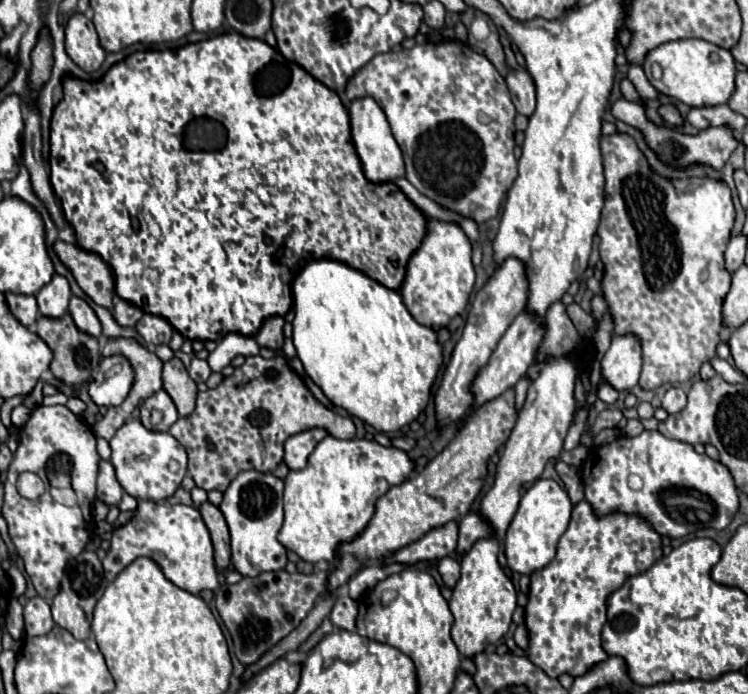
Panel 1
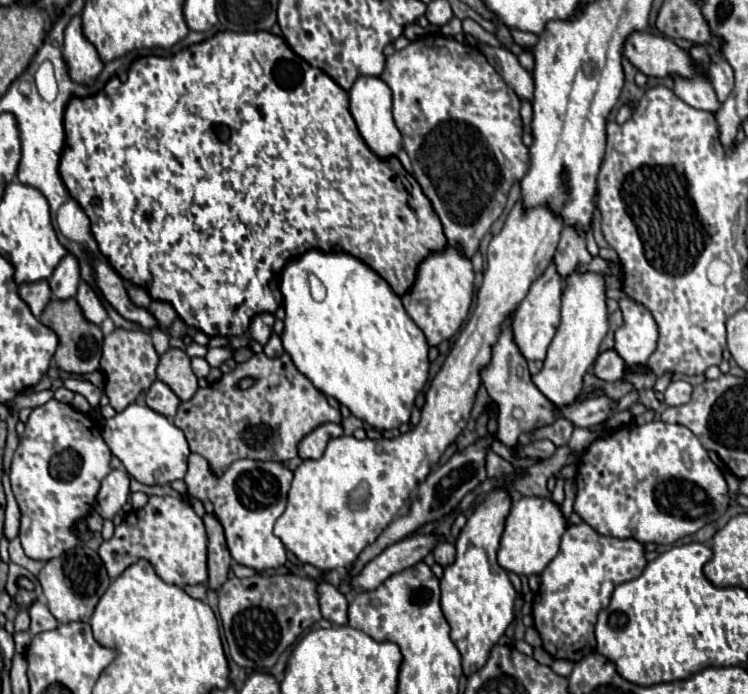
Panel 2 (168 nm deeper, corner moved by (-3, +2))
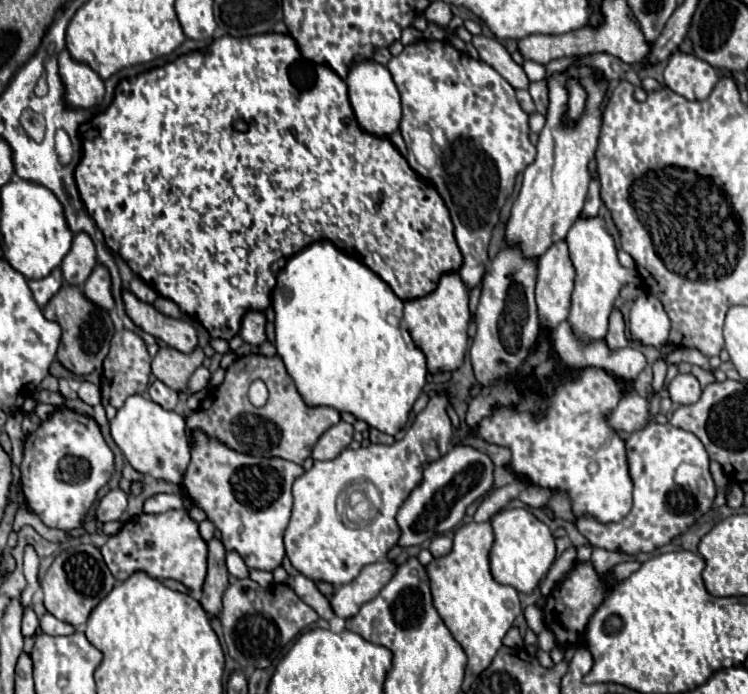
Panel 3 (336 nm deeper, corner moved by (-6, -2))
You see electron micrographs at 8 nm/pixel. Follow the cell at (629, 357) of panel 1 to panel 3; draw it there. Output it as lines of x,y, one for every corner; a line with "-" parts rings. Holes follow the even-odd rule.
640,295
634,301
628,323
628,329
636,343
660,349
668,341
670,319
662,309
662,303
652,295

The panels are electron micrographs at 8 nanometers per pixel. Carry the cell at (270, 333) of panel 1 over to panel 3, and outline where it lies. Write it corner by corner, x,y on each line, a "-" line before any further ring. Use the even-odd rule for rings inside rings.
250,311
242,319
240,337
250,345
262,345
266,341
266,317
260,311

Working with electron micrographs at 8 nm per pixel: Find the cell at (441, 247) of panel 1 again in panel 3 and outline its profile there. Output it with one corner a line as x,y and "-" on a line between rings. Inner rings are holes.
454,271
454,273
444,273
438,281
438,287
426,297
404,301
404,321
412,333
412,339
420,343
420,349
426,355
430,373
436,373
440,369
454,371
462,365
462,359
466,353
466,341
468,341
466,329
470,321
468,295
470,295
470,289

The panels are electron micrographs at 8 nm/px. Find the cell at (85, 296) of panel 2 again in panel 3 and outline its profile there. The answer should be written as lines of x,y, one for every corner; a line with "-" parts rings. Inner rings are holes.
96,265
92,275
82,285
82,293
100,309
110,311
114,309
114,299
110,293
110,275
102,265

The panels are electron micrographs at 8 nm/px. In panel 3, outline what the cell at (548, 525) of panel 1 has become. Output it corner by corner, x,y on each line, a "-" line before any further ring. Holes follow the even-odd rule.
524,507
504,509
492,519
494,545
490,551
490,569
498,583
512,585
522,593
532,593
556,559
556,539
546,523

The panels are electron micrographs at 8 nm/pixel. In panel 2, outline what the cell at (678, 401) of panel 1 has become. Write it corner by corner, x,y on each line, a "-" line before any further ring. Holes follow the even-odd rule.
683,379
671,381
669,387
665,389
665,403
667,405
683,405
691,399
691,391
693,391
693,387
687,381
683,381

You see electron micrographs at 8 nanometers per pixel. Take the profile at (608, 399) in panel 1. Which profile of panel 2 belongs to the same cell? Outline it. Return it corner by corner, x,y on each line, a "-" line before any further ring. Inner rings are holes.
607,349
607,351
599,353
599,357
595,359
593,371
595,371
597,379
607,381
607,383
615,383
625,375
627,369
623,365
623,359
615,353
615,349

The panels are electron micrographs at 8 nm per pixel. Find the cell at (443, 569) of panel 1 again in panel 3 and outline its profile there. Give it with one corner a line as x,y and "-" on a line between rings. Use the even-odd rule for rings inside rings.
446,535
434,537
432,543
430,543
430,553
432,553
434,557
444,557
444,555
450,553
450,549
452,549
452,539
446,537

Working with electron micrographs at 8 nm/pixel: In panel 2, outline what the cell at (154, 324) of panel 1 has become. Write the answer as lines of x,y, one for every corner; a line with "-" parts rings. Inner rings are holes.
151,301
151,305
149,305
149,311
151,311
151,313
157,317
157,321
159,321
161,329
167,329
167,327
171,327
173,319
177,317
177,313
175,313
173,305
171,305
171,303
165,303
165,301

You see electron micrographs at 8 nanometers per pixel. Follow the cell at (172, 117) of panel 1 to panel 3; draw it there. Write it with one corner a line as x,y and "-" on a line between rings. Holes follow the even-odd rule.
264,33
250,37
220,37
208,53
192,51
176,61
124,79
116,87
116,97
110,107
94,115
88,123
80,125
82,157
76,165
74,179
84,201
88,215
94,219
104,235
106,245
118,253
132,273
148,283
158,295
172,299
182,313
194,317
212,335
230,341
240,333
242,317
250,311
266,311
272,303
272,291
276,277
284,269
284,257
296,255
318,241
330,241
340,251
358,257
366,267
378,273
400,299
416,299
436,289
442,273
458,271
462,265
462,253
454,241
454,227
450,225
450,213
442,205
438,191
418,177
408,161
398,153
390,139
374,137
362,131
354,119
354,111
348,101
346,83
326,65
316,65
304,59
296,41
290,35

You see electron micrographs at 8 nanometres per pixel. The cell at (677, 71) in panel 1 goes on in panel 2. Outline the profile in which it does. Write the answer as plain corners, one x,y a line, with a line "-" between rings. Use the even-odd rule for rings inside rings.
649,31
631,33
623,43
623,57
641,73
651,77
695,75
695,67
691,67
691,57
685,49

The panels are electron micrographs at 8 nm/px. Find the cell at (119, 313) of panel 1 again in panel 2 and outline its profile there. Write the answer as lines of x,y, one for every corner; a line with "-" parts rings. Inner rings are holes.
125,283
125,287
127,287
127,293
129,293
129,297
133,299
135,305
147,307
147,305
151,303
151,297
149,297
149,293
147,293
143,287
137,287
137,285
133,285
133,283

